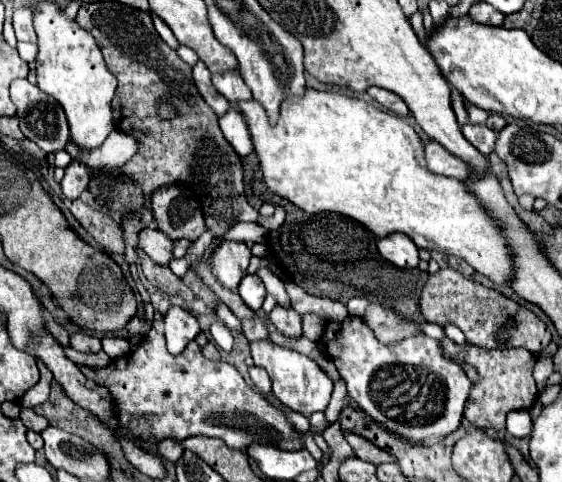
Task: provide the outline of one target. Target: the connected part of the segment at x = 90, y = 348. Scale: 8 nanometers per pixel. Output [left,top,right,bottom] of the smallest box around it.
[70,332,100,352]

